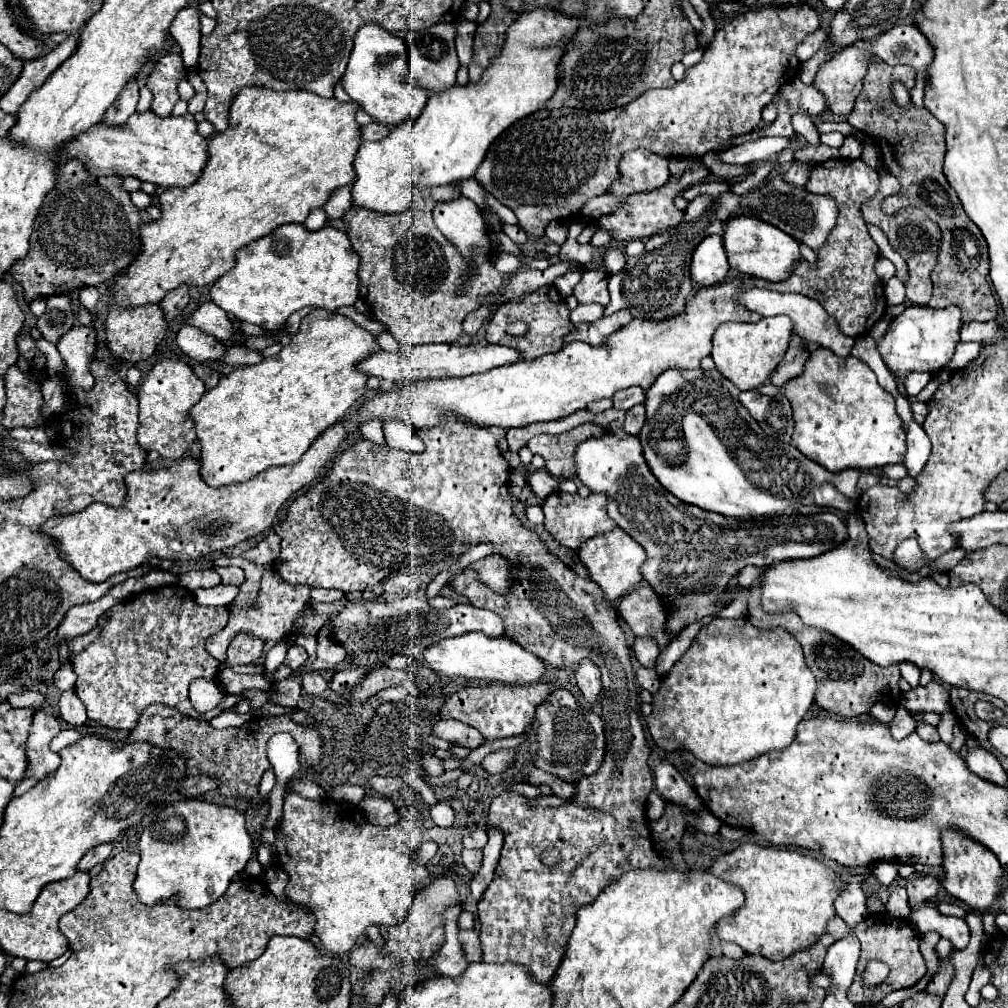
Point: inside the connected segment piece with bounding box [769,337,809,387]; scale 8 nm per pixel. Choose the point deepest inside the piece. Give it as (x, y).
(791, 365)

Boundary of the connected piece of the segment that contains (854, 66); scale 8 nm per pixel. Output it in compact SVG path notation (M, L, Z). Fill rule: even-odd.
M843 49L821 65L813 85L825 95L835 115L849 115L871 61L869 51Z

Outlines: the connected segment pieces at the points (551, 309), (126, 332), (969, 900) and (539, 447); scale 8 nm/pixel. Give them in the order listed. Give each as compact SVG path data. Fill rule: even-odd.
M543 285L537 291L529 293L521 301L511 301L507 305L505 303L501 305L497 309L497 313L493 315L493 319L489 321L487 341L495 343L495 345L513 347L513 349L525 353L525 359L537 359L537 357L547 355L547 353L557 353L557 351L561 351L561 347L565 343L565 335L575 329L569 315L571 315L571 311L569 311L565 299L557 293L557 289L553 285ZM517 321L521 321L529 327L529 331L521 337L513 337L507 333L507 327L517 323Z
M155 303L155 305L141 305L141 307L111 305L105 329L107 329L109 349L119 359L125 359L125 361L131 361L131 363L139 363L143 359L149 359L149 355L155 351L159 341L165 337L167 319L165 319L163 307L159 303Z
M945 829L945 833L941 835L941 841L943 841L943 855L945 855L943 887L947 889L947 893L957 897L959 901L963 901L973 911L989 911L989 907L999 899L1001 879L1005 875L997 857L983 845L969 841L969 837L965 837L953 829Z
M583 423L567 433L559 435L537 435L529 441L529 449L545 459L545 467L553 477L559 479L571 479L575 477L575 465L573 465L573 453L579 441L585 441L589 437L603 435L605 429L593 423Z

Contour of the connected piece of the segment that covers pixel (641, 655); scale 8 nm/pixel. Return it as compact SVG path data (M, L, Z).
M637 637L635 645L633 645L633 653L643 667L655 667L659 649L657 649L655 641L649 641L649 637Z

